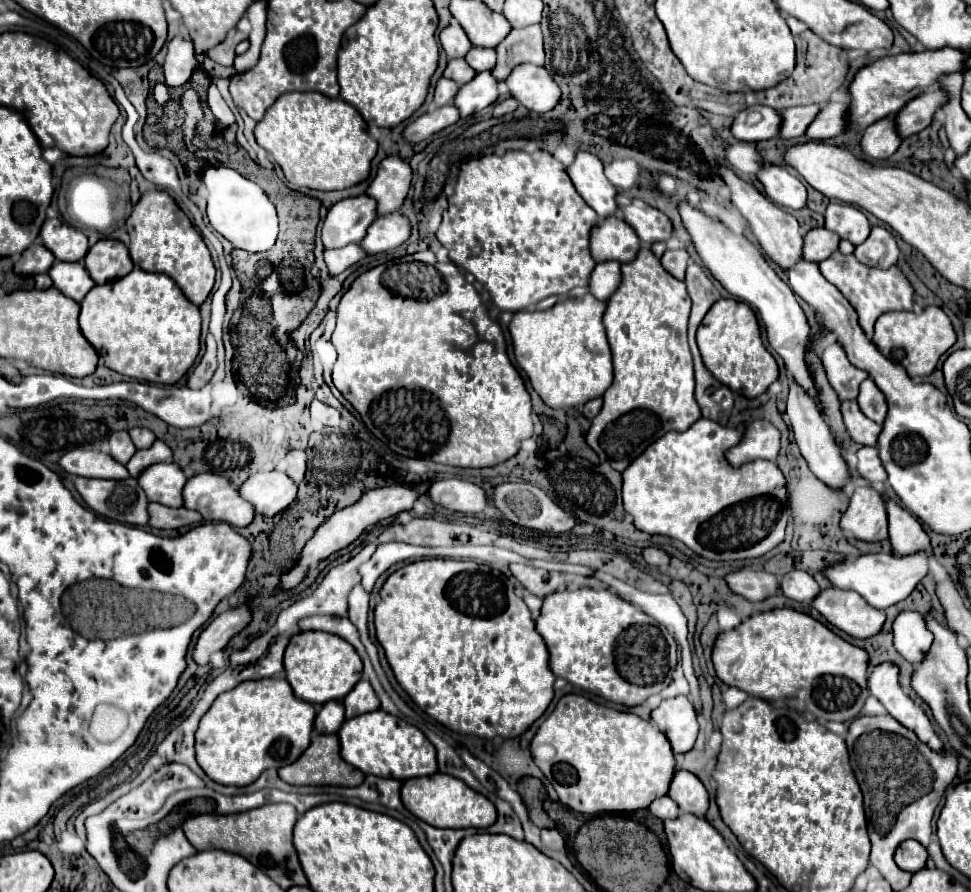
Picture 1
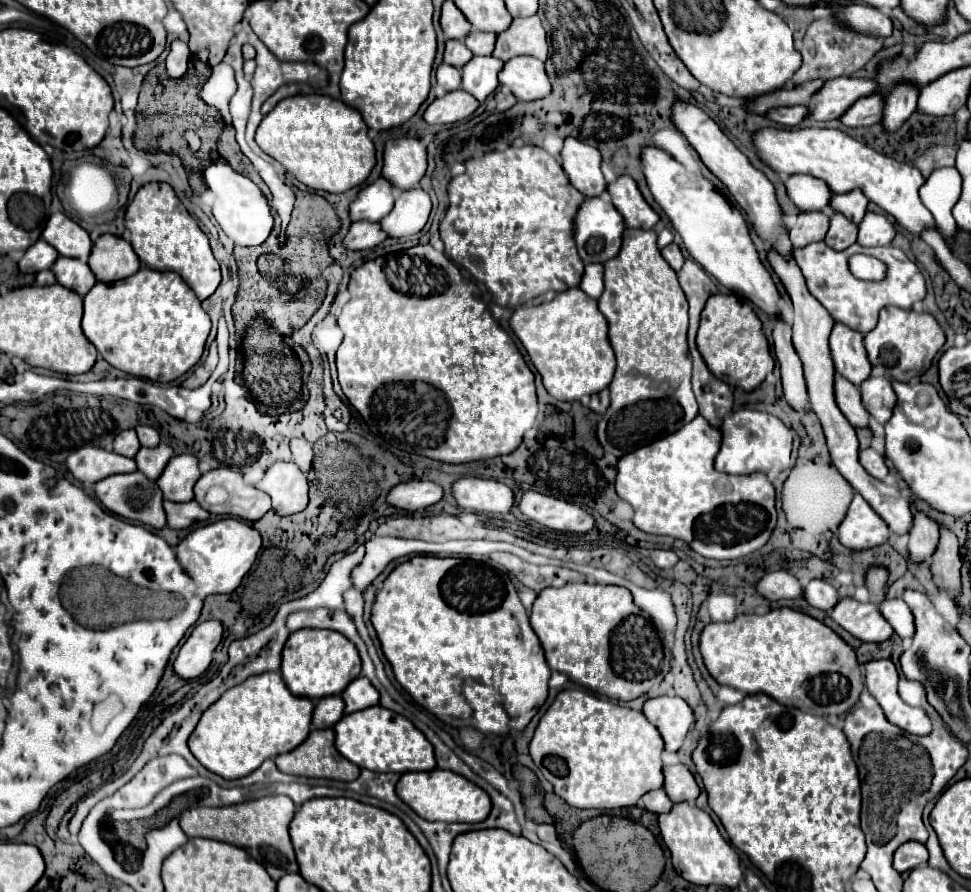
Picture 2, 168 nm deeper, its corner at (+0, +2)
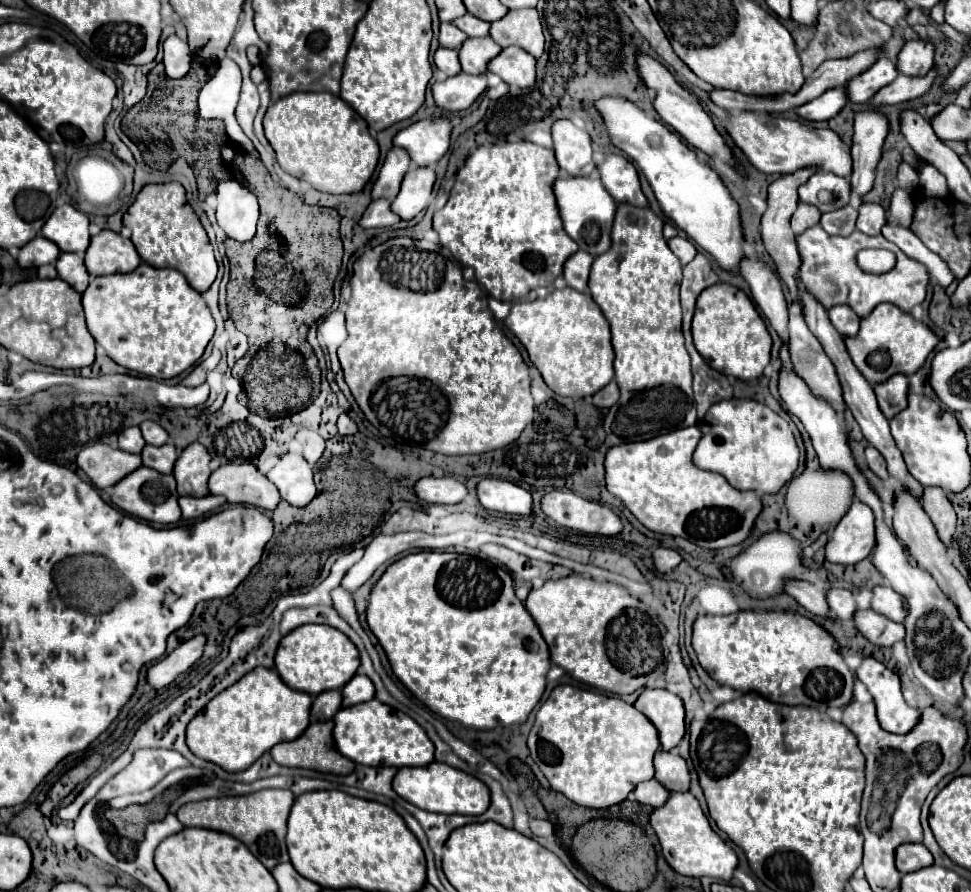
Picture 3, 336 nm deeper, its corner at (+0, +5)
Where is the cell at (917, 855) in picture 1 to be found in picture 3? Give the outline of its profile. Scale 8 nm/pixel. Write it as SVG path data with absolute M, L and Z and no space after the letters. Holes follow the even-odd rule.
M905 843L897 849L897 869L901 873L913 873L933 865L931 851L921 843Z

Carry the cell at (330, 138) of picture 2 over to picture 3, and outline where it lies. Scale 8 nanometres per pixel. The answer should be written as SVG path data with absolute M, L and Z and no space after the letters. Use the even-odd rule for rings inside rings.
M291 93L269 105L263 119L263 127L265 137L277 153L281 169L297 179L311 183L313 189L321 193L359 193L371 179L379 161L379 145L369 135L363 117L359 117L359 113L355 113L343 99L331 93Z

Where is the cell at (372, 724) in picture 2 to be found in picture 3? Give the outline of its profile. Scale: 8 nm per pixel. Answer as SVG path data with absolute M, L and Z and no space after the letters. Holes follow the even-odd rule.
M371 699L357 703L353 707L343 707L335 717L335 747L341 755L349 757L355 763L367 766L393 765L393 767L417 767L433 761L433 743L427 733L405 713Z

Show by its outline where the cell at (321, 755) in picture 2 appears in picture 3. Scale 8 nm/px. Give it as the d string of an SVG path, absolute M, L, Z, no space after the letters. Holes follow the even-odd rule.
M333 721L311 723L299 739L275 745L271 757L285 767L305 767L335 775L349 775L355 767L333 745Z

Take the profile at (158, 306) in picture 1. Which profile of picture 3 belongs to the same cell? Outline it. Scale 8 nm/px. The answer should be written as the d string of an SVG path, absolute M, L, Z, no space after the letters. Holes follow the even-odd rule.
M141 263L133 273L127 275L117 273L91 277L91 283L83 293L83 307L89 333L117 365L157 379L175 377L195 365L215 333L215 321L201 293L195 291L179 271L157 269L147 263Z

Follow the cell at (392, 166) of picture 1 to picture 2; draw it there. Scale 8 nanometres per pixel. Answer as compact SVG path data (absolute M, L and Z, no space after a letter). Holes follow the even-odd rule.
M417 138L387 140L383 160L381 176L399 192L415 188L427 170L427 152Z

